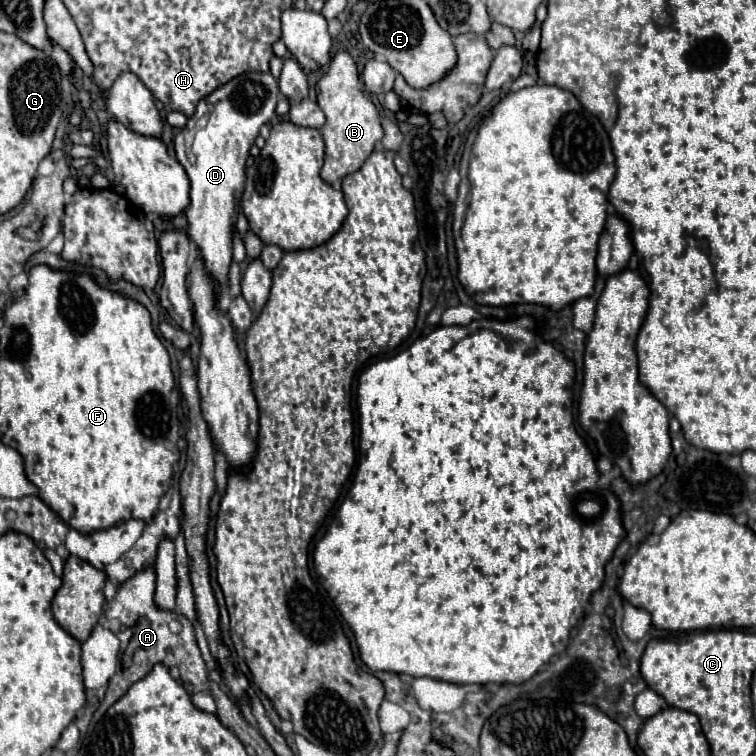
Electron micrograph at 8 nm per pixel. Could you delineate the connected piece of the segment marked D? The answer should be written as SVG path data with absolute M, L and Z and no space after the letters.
M270 72L242 74L216 88L210 96L202 98L196 106L196 112L174 138L176 158L190 178L186 234L190 236L196 250L202 252L202 260L206 260L206 272L218 280L218 298L222 294L222 286L228 284L228 268L232 264L232 236L246 182L246 158L260 128L274 116L278 94L278 82Z

